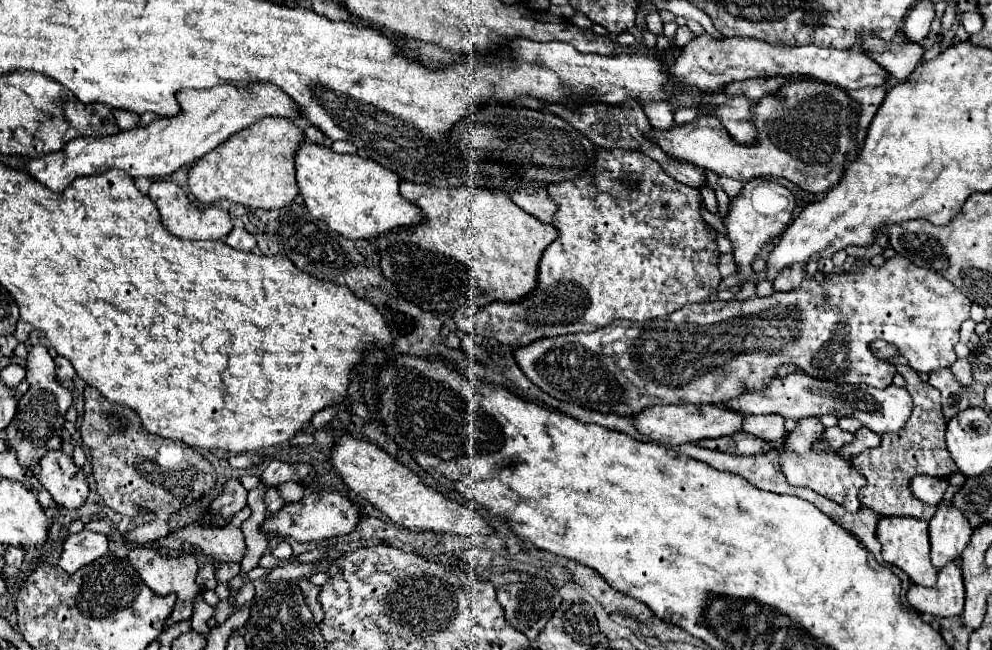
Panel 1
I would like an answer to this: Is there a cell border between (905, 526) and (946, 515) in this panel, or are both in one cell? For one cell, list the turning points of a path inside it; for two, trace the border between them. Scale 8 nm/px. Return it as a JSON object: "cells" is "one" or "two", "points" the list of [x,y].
{"cells":"two","points":[[928,522],[928,532],[930,537],[930,558],[932,564],[938,570]]}

